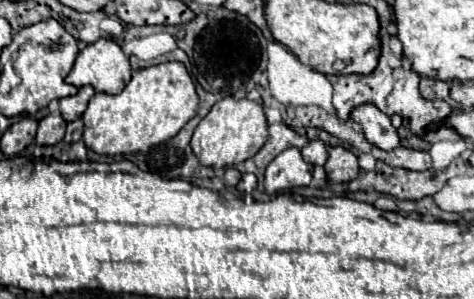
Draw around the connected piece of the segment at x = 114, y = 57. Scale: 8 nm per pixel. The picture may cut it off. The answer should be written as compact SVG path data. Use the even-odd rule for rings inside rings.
M98 40L88 44L76 58L72 72L66 76L68 84L76 88L94 86L96 92L120 94L130 82L132 68L128 56L114 40Z

